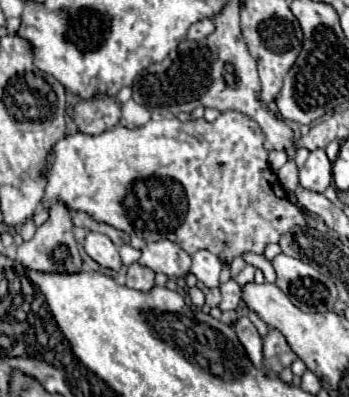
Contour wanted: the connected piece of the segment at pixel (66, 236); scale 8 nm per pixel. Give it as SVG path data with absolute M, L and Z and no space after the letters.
M54 204L50 208L50 220L42 226L38 226L34 238L30 242L24 242L16 250L16 262L22 262L28 270L48 272L48 274L76 274L82 270L82 258L78 254L76 240L72 236L72 212L64 204Z

